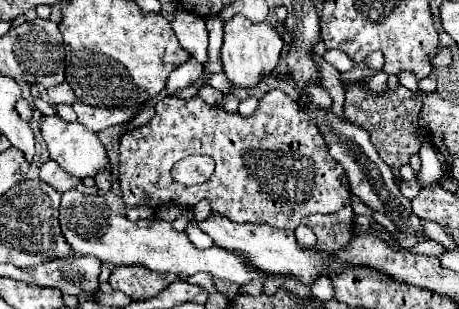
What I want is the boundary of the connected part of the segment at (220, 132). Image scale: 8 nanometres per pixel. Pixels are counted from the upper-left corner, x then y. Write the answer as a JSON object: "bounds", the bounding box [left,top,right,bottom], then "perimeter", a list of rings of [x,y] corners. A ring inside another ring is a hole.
{"bounds":[118,88,356,256],"perimeter":[[[276,88],[276,90],[270,90],[270,92],[260,100],[256,112],[254,112],[250,118],[242,118],[240,114],[228,114],[228,112],[226,112],[224,108],[220,108],[220,106],[208,106],[200,96],[194,96],[194,98],[188,98],[188,100],[182,100],[182,98],[160,98],[158,104],[156,104],[156,114],[154,114],[154,118],[152,118],[148,124],[140,126],[140,128],[128,130],[128,132],[120,138],[120,158],[118,158],[118,160],[120,160],[120,176],[118,176],[118,180],[120,180],[120,190],[122,190],[122,194],[124,194],[124,204],[126,204],[126,206],[142,206],[142,204],[148,204],[148,206],[154,208],[154,206],[158,206],[158,204],[162,204],[162,202],[168,202],[168,200],[170,200],[170,202],[176,202],[176,204],[180,204],[180,206],[194,206],[198,200],[206,198],[206,200],[212,202],[212,210],[214,210],[214,212],[220,212],[220,214],[228,216],[228,218],[234,220],[234,222],[266,222],[266,224],[270,224],[272,228],[284,228],[284,230],[294,230],[296,226],[304,224],[304,226],[308,226],[308,228],[314,230],[314,234],[316,234],[316,238],[318,238],[316,250],[318,250],[318,252],[324,252],[326,256],[336,256],[336,254],[338,254],[340,250],[344,250],[344,248],[350,244],[350,240],[354,238],[352,222],[354,222],[356,214],[354,214],[352,202],[350,202],[352,192],[350,192],[350,182],[346,180],[346,172],[342,172],[342,166],[330,156],[330,152],[326,152],[326,148],[322,148],[322,136],[318,136],[318,128],[314,128],[314,124],[310,124],[310,118],[308,118],[306,114],[302,114],[300,104],[298,104],[296,100],[292,100],[286,92],[278,90],[278,88]],[[188,154],[210,154],[210,156],[212,156],[212,160],[216,162],[216,170],[214,170],[214,174],[210,176],[210,180],[206,180],[204,184],[198,184],[198,186],[182,186],[182,184],[170,180],[170,168],[172,168],[178,160],[182,160],[184,156],[188,156]]]}

